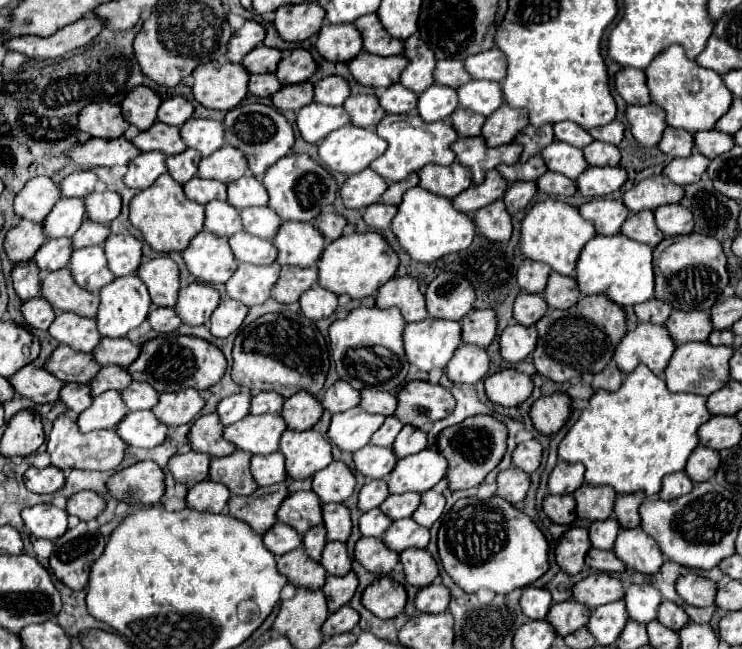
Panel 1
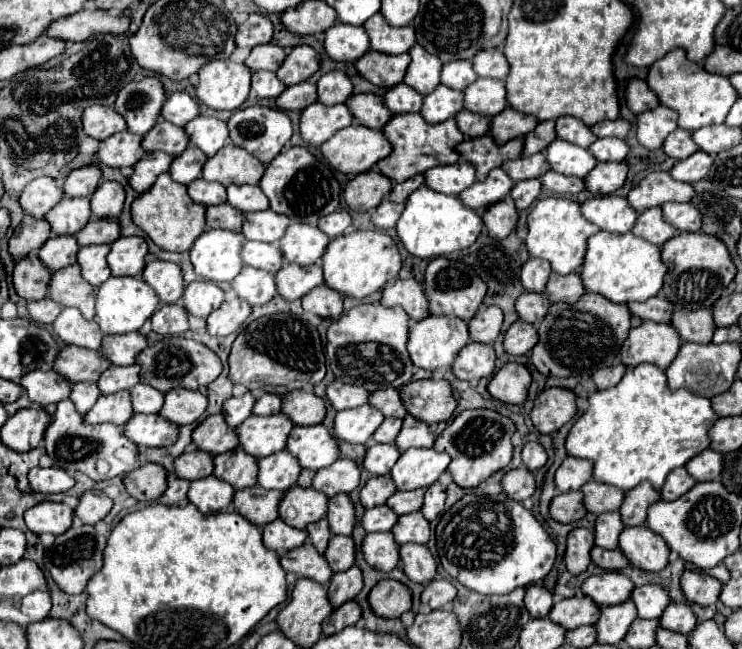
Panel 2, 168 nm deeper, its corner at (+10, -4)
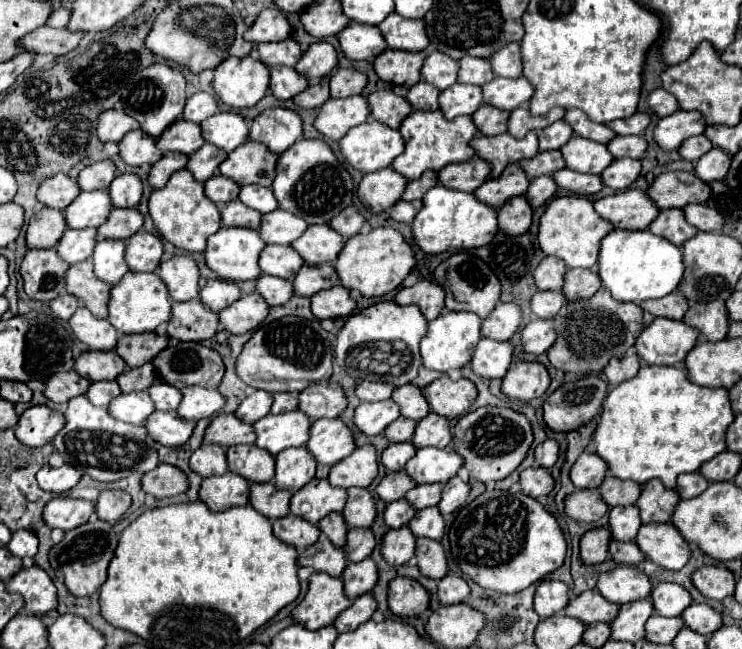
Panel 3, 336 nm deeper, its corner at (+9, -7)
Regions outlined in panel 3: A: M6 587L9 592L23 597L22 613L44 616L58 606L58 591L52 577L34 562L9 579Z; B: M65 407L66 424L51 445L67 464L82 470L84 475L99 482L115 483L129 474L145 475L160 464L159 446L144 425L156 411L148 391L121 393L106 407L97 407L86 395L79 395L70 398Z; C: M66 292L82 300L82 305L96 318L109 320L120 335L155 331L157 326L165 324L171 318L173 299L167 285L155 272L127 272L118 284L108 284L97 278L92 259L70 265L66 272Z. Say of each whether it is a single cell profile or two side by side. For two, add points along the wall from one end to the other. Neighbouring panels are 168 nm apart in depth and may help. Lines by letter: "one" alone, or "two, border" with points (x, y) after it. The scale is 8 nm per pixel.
A: one
B: two, border (106, 406), (106, 409), (114, 417), (143, 425)
C: two, border (113, 285), (109, 292), (107, 318)

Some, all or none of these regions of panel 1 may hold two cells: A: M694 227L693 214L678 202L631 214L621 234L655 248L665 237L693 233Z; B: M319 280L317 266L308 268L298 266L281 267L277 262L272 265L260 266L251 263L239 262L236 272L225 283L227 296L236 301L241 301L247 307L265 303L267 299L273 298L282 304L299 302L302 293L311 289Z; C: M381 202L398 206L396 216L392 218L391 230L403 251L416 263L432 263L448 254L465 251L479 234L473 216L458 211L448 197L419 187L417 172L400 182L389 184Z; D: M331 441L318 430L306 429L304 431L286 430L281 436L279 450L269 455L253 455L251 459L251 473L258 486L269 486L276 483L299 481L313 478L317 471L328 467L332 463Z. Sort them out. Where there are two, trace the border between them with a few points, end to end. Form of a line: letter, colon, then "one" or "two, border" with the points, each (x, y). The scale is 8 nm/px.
A: two, border (653, 210), (652, 214), (655, 224), (665, 236)
B: two, border (281, 267), (277, 280), (270, 291), (271, 297)
C: two, border (418, 186), (412, 186), (406, 190), (398, 205)
D: two, border (279, 450), (283, 455), (289, 480)

